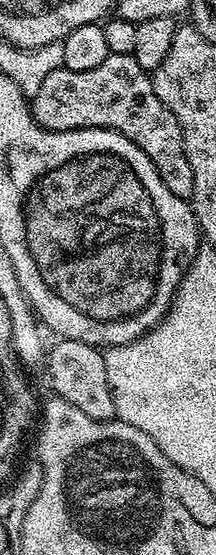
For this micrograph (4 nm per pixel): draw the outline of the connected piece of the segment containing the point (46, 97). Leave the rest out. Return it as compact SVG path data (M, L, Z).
M111 54L101 65L95 66L95 70L76 72L63 66L56 68L47 74L43 86L39 86L39 94L31 97L31 107L35 122L49 132L106 128L123 134L123 138L131 138L131 142L135 142L135 146L139 146L139 150L151 158L171 194L184 200L192 197L195 174L191 174L191 162L187 158L179 122L175 114L171 114L171 110L159 102L150 73L143 71L133 55Z

